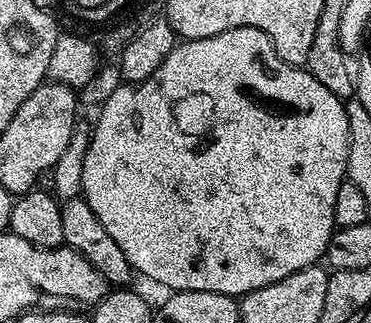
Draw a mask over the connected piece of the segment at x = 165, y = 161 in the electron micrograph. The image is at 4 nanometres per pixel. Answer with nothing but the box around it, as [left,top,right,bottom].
[81,27,349,297]

